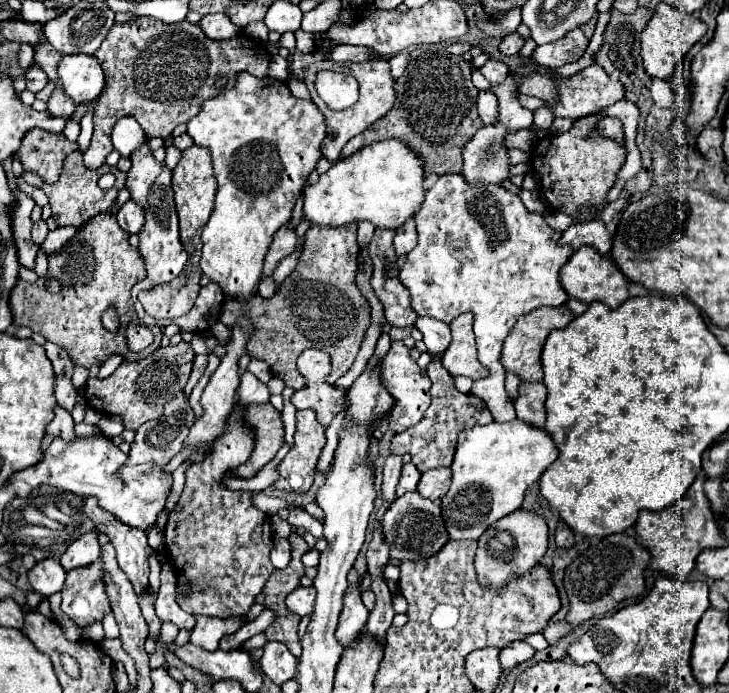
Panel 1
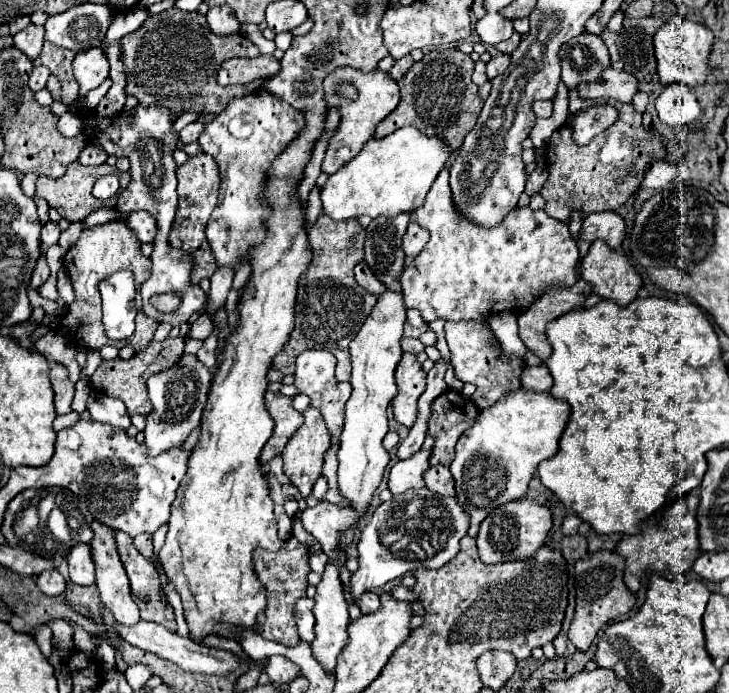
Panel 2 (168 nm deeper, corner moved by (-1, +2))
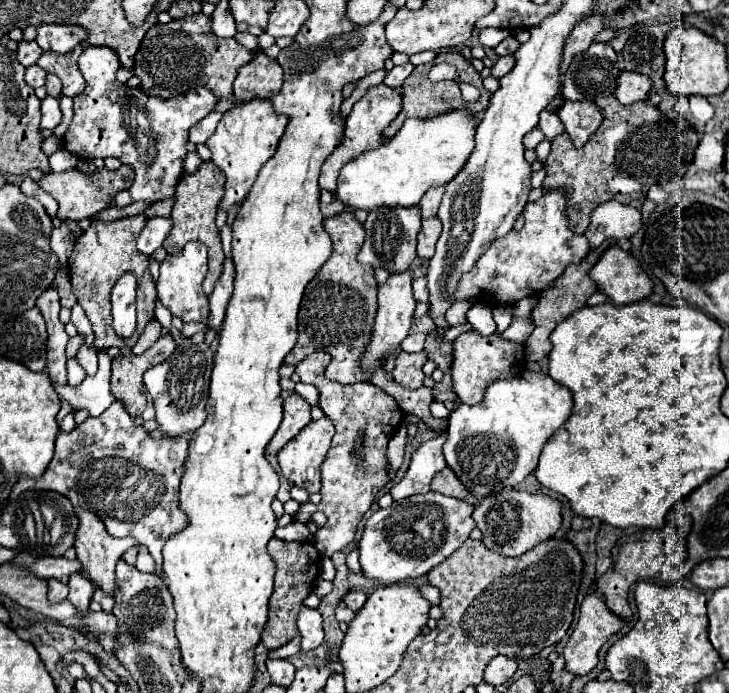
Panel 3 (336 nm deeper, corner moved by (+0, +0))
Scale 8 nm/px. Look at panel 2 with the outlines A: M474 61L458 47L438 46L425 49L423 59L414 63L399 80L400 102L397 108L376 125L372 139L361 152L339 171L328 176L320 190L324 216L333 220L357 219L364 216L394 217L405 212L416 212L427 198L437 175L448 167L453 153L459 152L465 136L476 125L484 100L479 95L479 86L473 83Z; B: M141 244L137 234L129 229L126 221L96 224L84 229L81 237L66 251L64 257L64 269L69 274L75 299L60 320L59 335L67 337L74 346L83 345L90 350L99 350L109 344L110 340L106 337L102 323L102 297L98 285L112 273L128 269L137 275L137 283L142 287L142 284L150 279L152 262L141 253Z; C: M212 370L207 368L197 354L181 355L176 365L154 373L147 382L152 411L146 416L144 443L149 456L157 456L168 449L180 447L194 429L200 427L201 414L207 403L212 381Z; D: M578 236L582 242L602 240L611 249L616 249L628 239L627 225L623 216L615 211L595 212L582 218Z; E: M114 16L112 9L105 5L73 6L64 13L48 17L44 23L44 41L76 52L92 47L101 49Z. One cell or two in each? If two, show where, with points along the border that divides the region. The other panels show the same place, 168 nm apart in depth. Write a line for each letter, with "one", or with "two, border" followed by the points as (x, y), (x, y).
A: two, border (374, 137), (384, 136), (401, 126), (412, 125), (425, 134), (439, 134), (453, 152)
B: one
C: one
D: one
E: one

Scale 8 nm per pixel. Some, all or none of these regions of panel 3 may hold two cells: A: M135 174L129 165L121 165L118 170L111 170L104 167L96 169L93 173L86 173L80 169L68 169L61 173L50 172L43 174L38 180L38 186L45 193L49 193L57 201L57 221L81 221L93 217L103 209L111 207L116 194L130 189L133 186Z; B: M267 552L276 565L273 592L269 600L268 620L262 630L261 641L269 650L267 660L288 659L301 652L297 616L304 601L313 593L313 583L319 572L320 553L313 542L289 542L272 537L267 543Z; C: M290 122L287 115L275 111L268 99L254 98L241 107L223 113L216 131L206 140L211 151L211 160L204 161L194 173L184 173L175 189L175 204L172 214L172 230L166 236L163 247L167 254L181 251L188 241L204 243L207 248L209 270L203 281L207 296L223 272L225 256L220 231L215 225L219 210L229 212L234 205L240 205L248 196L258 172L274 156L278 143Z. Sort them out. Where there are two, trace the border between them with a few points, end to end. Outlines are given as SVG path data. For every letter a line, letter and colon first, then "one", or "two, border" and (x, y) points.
A: one
B: two, border (298, 634), (282, 646), (269, 650)
C: two, border (210, 160), (222, 171), (225, 179), (223, 194), (217, 204), (219, 209)

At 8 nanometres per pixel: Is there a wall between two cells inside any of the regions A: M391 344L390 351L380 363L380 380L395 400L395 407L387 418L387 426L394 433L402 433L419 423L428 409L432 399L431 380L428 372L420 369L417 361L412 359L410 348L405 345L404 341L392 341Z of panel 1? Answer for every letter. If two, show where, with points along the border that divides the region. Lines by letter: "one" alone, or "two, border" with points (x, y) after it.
A: one

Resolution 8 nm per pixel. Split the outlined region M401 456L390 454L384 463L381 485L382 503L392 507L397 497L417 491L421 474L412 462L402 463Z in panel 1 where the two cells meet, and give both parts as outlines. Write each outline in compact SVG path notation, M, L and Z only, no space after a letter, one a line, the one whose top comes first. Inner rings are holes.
M390 454L384 463L381 499L382 503L389 508L392 507L397 498L396 491L402 472L402 462L401 456Z
M412 462L403 464L402 472L399 477L399 483L397 486L397 497L401 497L406 492L417 491L418 480L420 480L421 474L416 466Z

